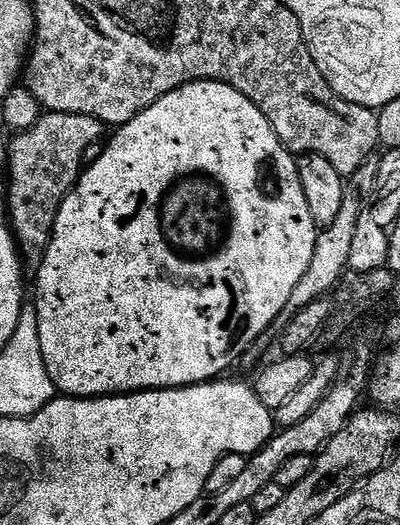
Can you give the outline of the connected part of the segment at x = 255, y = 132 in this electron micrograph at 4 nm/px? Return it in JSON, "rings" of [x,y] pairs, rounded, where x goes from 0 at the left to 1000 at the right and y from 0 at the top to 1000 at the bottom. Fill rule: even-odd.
{"rings":[[[540,152],[488,154],[395,187],[395,194],[385,194],[365,210],[355,210],[323,236],[298,238],[288,251],[290,261],[275,270],[268,269],[258,293],[203,326],[190,352],[170,364],[170,373],[155,385],[155,392],[140,410],[130,459],[115,476],[115,491],[105,499],[105,507],[88,512],[85,518],[85,526],[90,526],[85,585],[95,606],[95,644],[105,651],[105,682],[115,690],[115,705],[135,728],[143,749],[170,758],[295,754],[325,747],[368,747],[393,739],[463,739],[478,731],[515,731],[523,724],[558,718],[568,710],[560,707],[588,686],[598,688],[655,634],[673,630],[688,619],[695,598],[705,598],[715,575],[725,575],[725,558],[735,554],[735,545],[745,545],[755,522],[765,522],[765,514],[775,507],[775,491],[785,491],[795,436],[785,415],[775,415],[775,390],[765,385],[765,370],[755,370],[755,347],[745,339],[745,324],[740,322],[743,299],[713,282],[695,263],[695,255],[685,255],[685,248],[670,227],[655,217],[655,210],[645,210],[645,202],[635,202],[635,194],[625,194],[625,187],[615,187],[595,170],[578,168],[570,160],[548,160]]]}

